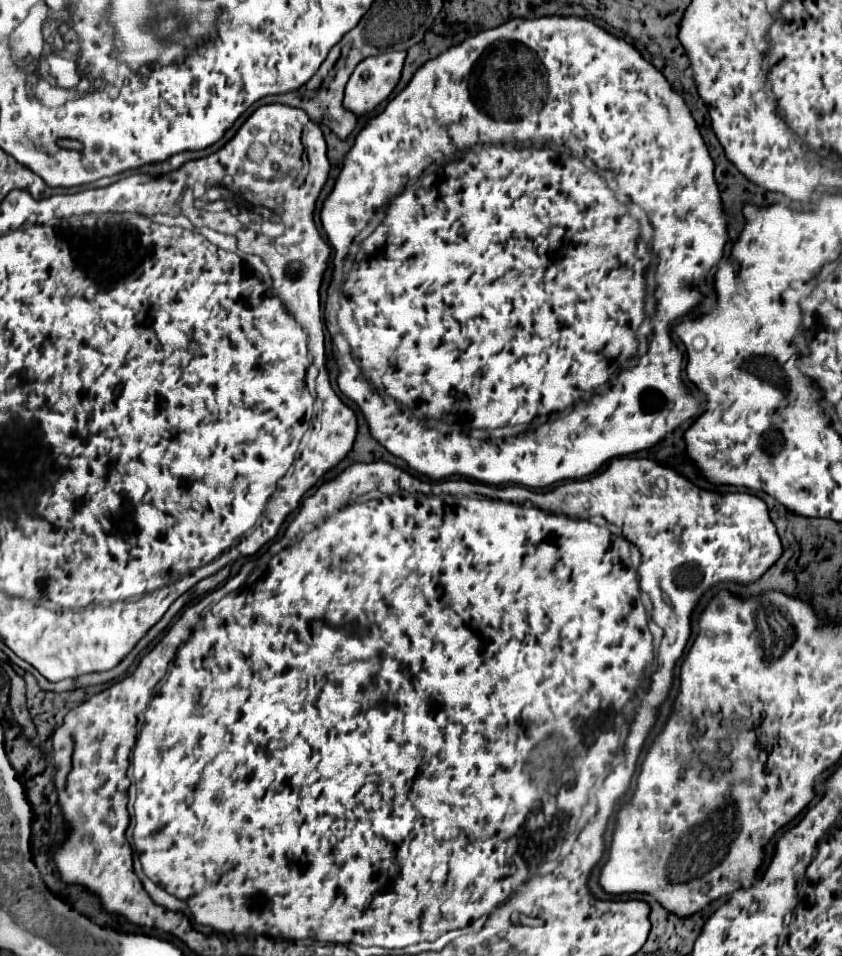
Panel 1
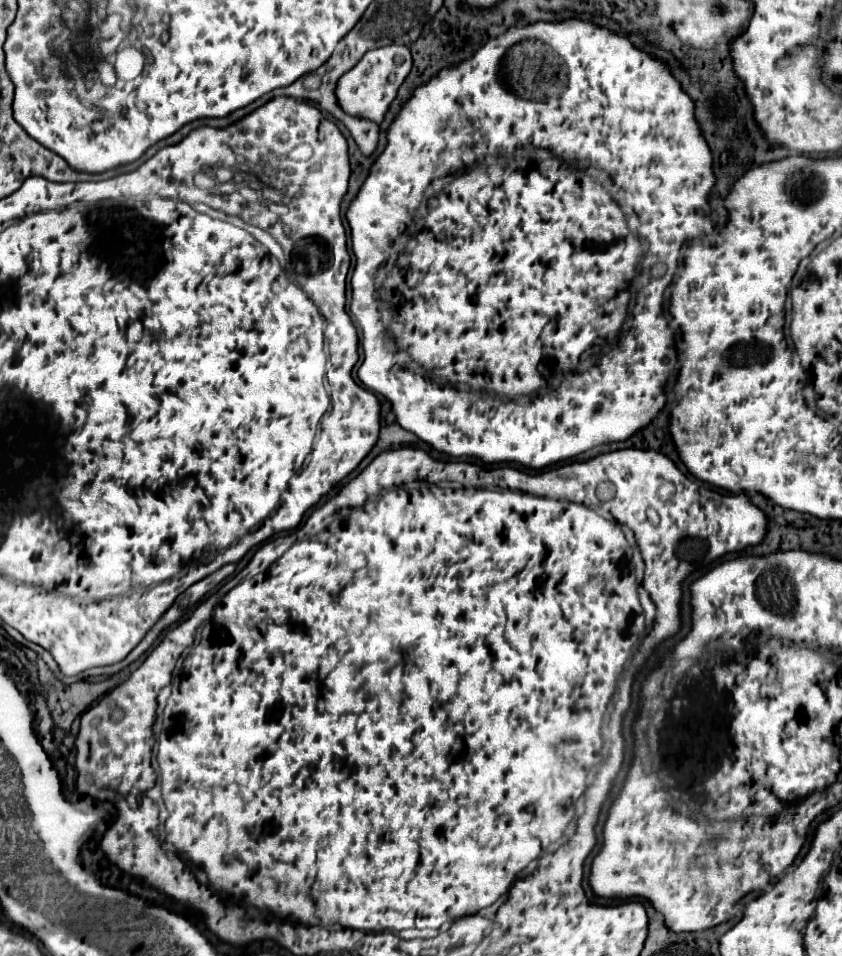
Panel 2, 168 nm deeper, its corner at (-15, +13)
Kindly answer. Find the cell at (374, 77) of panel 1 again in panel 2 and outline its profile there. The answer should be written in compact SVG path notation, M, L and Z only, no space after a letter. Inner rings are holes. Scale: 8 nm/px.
M392 44L392 46L370 50L350 72L346 72L340 78L340 84L336 86L338 104L352 116L362 116L380 124L390 102L396 98L400 84L410 74L410 70L412 70L412 56L408 46Z

